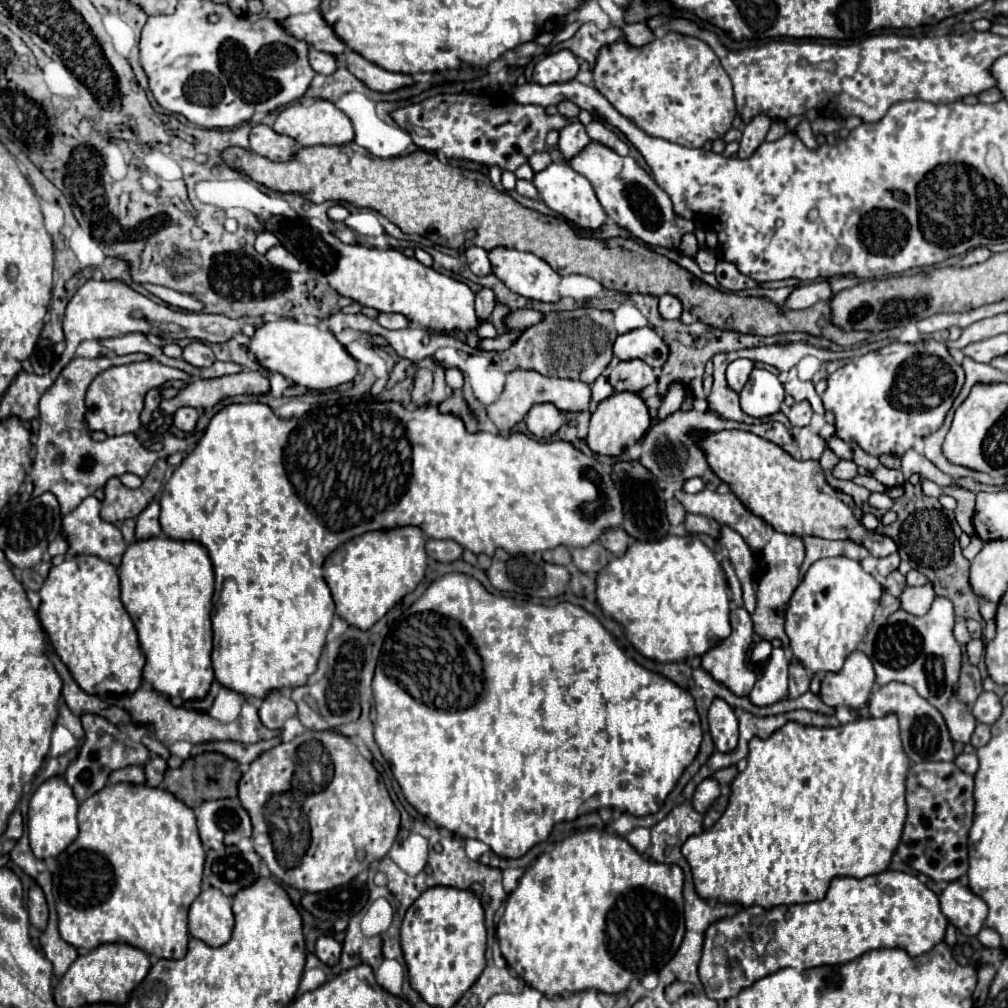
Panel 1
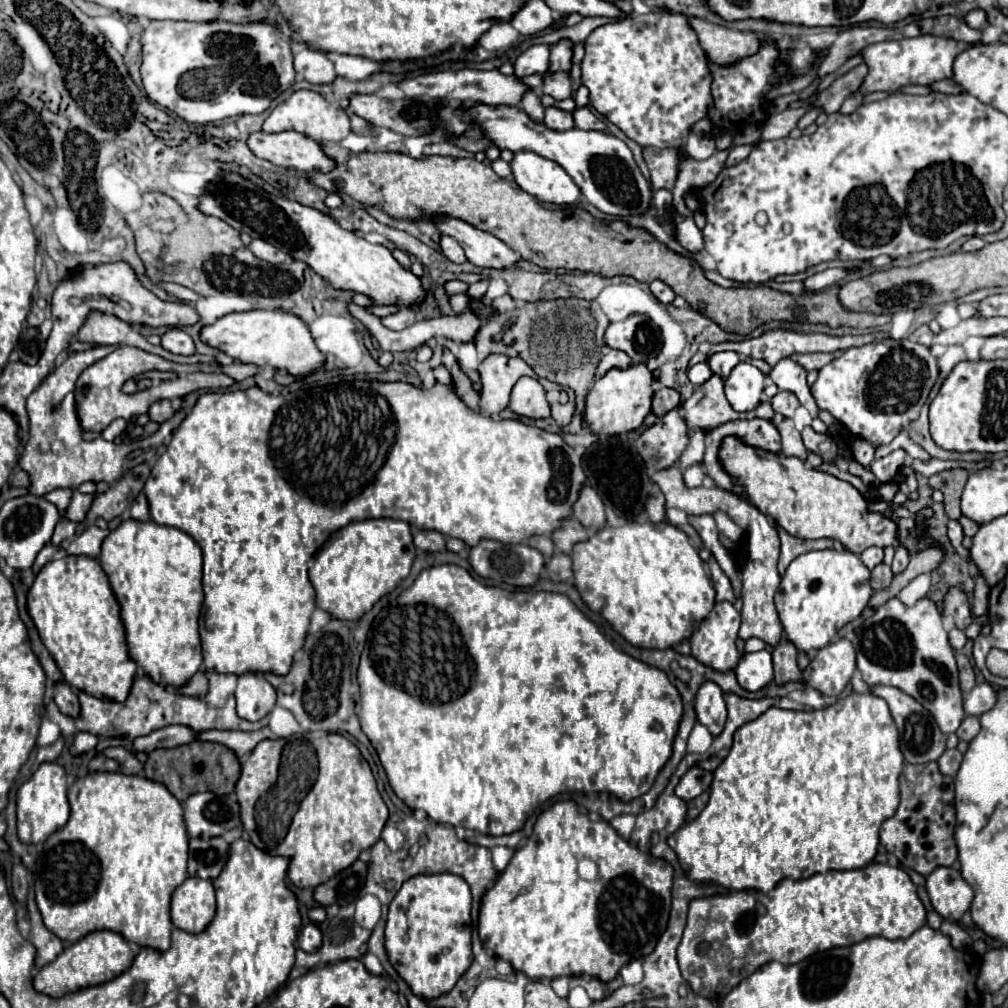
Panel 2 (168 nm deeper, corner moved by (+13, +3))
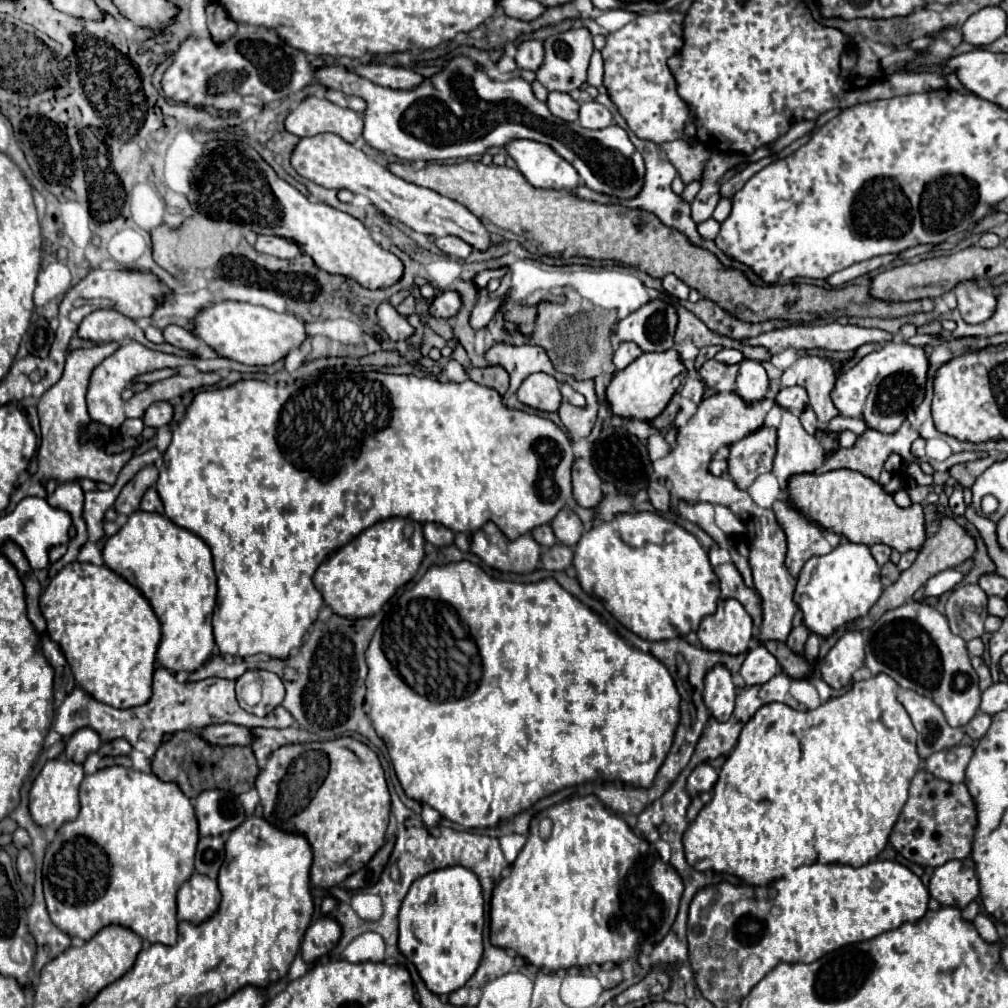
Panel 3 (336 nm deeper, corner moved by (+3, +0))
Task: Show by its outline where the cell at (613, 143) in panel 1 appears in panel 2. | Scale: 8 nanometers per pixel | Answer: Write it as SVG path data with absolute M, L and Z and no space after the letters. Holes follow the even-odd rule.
M587 107L573 111L573 117L575 117L575 127L579 127L579 129L587 129L587 131L589 131L589 129L595 129L595 131L607 131L605 123L603 123L593 111L589 111Z

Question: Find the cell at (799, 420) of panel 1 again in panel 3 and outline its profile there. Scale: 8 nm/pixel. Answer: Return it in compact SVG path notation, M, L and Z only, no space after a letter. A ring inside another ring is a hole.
M803 386L781 388L781 392L777 394L775 400L777 400L779 406L783 406L783 408L795 412L795 414L799 414L799 412L805 408L805 404L809 402L809 400L807 400L807 392L805 392Z

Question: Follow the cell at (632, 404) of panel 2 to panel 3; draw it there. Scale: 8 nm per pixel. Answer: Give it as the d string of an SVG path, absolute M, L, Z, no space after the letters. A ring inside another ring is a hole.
M671 348L665 352L643 352L625 370L615 374L615 378L607 386L607 400L617 416L653 420L669 404L671 396L683 384L685 376L687 376L687 368L683 366L677 350Z

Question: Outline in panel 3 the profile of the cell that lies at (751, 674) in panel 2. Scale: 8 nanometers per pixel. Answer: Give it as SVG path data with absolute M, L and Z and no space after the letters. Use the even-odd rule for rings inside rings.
M757 646L757 648L749 650L739 674L749 686L755 686L755 684L765 684L779 670L781 668L779 668L779 662L775 660L775 656L765 646Z

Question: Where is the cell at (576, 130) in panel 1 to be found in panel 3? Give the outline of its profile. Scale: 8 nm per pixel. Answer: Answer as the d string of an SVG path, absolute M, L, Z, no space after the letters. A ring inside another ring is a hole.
M549 92L547 106L549 106L549 112L553 116L559 116L559 118L563 118L567 122L575 122L577 120L579 104L567 92Z

